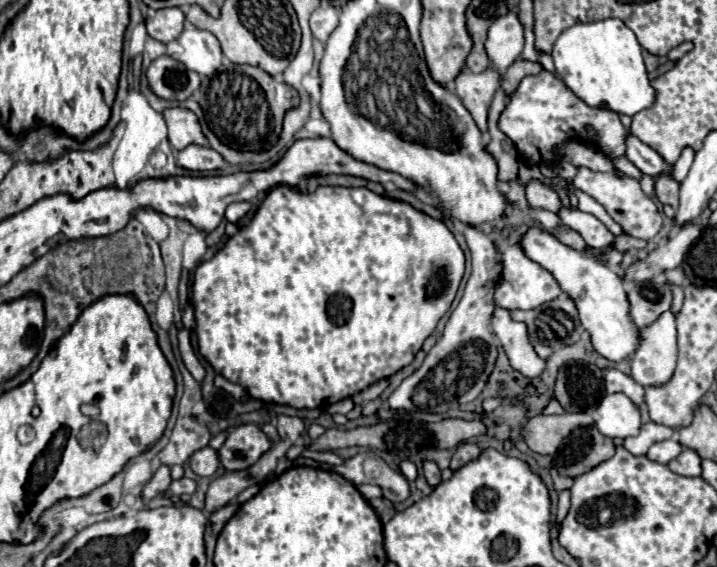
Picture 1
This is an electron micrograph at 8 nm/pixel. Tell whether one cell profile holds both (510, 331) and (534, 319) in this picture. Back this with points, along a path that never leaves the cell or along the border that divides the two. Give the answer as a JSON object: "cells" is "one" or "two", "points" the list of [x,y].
{"cells":"two","points":[[511,311],[512,320],[515,320],[516,322],[523,322],[527,326],[528,336],[530,337],[531,343],[533,345]]}

